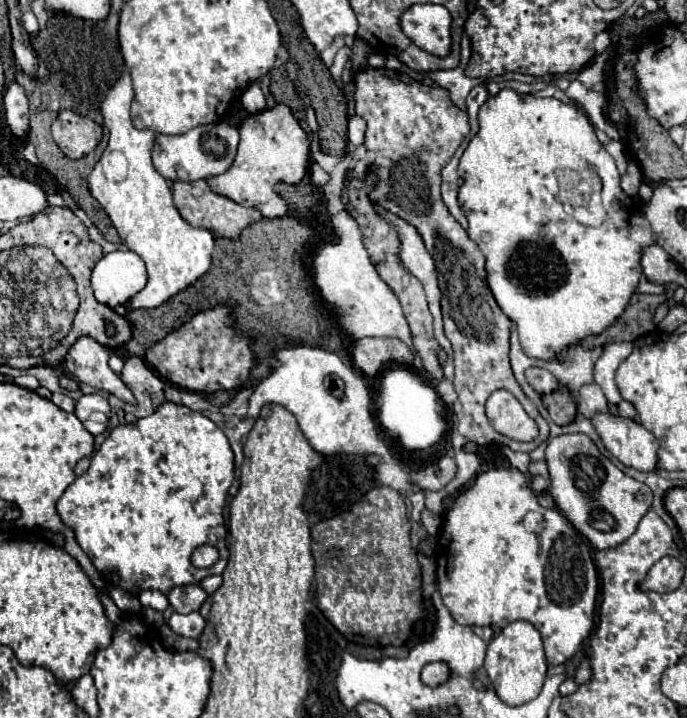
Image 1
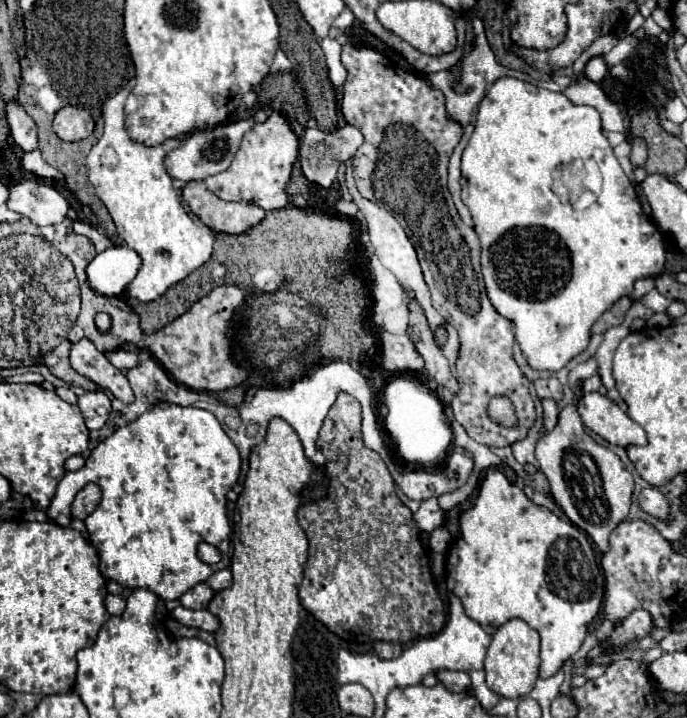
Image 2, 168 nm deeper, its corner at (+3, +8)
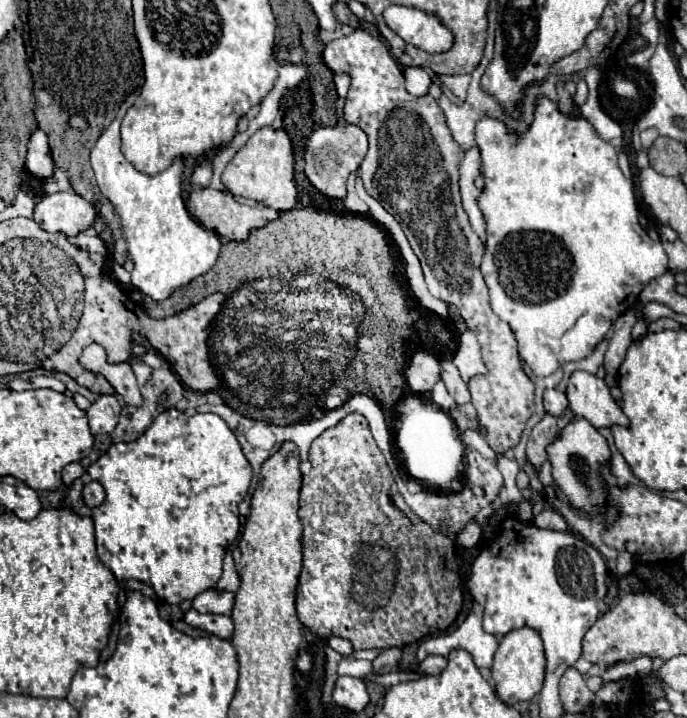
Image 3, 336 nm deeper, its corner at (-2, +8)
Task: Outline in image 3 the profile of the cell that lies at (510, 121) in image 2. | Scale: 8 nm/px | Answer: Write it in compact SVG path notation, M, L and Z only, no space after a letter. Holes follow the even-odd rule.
M538 96L536 108L534 108L534 120L532 120L532 124L528 126L526 132L512 132L504 122L500 122L500 120L492 118L490 114L486 114L486 116L476 124L476 144L478 144L478 148L480 148L480 158L482 158L480 174L482 174L482 178L484 178L484 188L482 188L482 192L480 192L480 210L484 212L486 234L488 234L488 240L486 240L486 254L484 254L484 260L482 260L482 274L484 274L484 280L486 280L486 284L488 284L488 290L490 290L490 304L492 304L494 314L496 314L498 318L502 318L504 322L510 324L510 328L512 328L512 332L514 332L514 336L516 336L516 340L518 340L518 352L520 352L522 360L532 368L532 372L534 372L536 376L550 376L550 374L554 374L560 366L564 366L566 362L582 360L582 358L586 358L586 356L592 354L592 350L594 350L596 344L606 336L606 332L610 330L610 326L614 324L614 320L616 320L620 314L624 314L626 310L630 310L630 308L638 302L638 296L640 296L642 288L644 288L648 282L652 282L656 276L662 276L662 274L668 270L668 256L666 256L666 252L664 252L664 248L662 248L658 230L652 228L652 226L648 226L648 220L644 218L644 214L638 212L636 194L634 194L634 184L632 184L632 180L628 180L628 178L622 174L622 170L618 168L618 150L616 150L612 144L608 144L606 140L600 140L600 136L596 136L596 128L592 128L592 124L588 124L588 120L584 120L584 116L578 116L578 114L564 114L564 112L560 112L560 108L558 108L556 102L552 102L552 100L546 98L546 96ZM574 180L580 180L580 182L592 180L592 186L590 186L588 192L584 192L585 187L578 182L575 187L582 190L576 190L576 188L574 188Z

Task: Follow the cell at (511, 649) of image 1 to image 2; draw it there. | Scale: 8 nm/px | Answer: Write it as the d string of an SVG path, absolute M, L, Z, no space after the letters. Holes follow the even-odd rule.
M509 620L493 634L493 642L485 658L487 686L503 698L527 696L539 678L539 634L523 620Z

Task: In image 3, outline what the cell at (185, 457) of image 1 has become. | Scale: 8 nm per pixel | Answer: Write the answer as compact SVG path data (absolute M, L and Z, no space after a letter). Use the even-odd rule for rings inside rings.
M170 408L170 410L164 410L162 414L158 414L154 418L152 426L148 430L144 430L138 440L112 444L106 454L102 454L94 464L90 464L90 468L86 470L84 476L80 476L78 480L74 480L66 488L66 494L64 494L62 504L64 504L64 508L70 508L78 516L88 516L88 518L94 520L98 556L114 572L114 576L116 576L118 582L124 582L124 580L130 580L130 578L132 580L138 580L138 582L146 582L148 586L154 588L154 592L156 592L156 596L160 600L164 600L168 604L180 604L182 600L192 600L196 594L200 594L200 592L216 586L216 582L218 582L218 578L222 574L222 562L224 562L226 550L236 540L238 530L240 530L238 502L246 496L248 486L250 486L250 480L252 480L252 466L246 460L246 456L244 456L244 452L240 448L240 442L234 436L234 432L228 428L228 424L220 416L216 416L216 414L194 414L194 416L186 416L184 412L180 412L176 408ZM92 480L100 480L102 486L104 486L104 490L106 490L106 498L104 498L102 506L98 506L94 510L92 508L86 508L84 502L82 502L82 488L84 488L84 484L88 484Z

